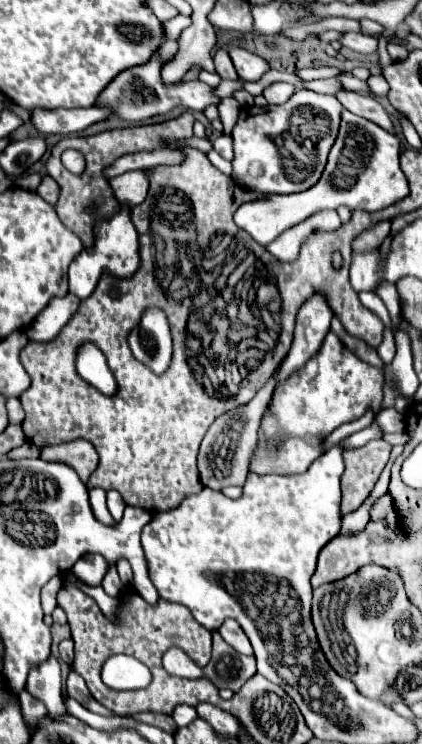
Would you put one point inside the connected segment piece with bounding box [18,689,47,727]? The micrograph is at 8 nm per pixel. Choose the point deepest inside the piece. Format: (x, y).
(32, 709)

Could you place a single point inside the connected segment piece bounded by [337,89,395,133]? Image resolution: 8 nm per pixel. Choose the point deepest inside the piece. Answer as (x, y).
(364, 105)

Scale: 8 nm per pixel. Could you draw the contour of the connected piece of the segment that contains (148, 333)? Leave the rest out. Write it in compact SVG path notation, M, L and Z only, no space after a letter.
M149 309L139 327L131 331L129 345L137 361L147 365L155 375L163 375L173 357L173 343L165 313L159 309Z

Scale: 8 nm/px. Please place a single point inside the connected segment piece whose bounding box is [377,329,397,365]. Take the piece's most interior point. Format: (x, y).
(387, 351)

